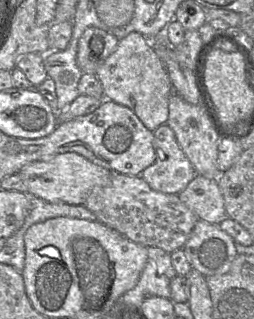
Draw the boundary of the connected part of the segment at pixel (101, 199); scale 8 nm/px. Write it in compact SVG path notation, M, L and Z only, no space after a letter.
M114 173L109 184L96 186L84 202L97 220L145 247L158 247L168 253L183 249L198 217L177 194L166 194L150 188L141 176Z

